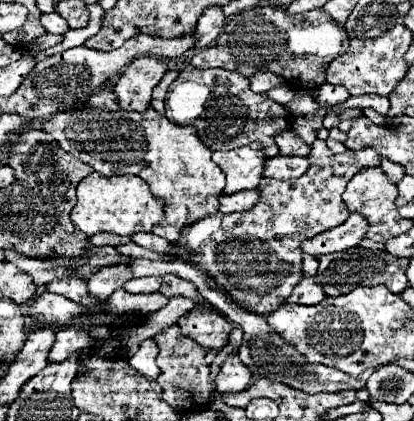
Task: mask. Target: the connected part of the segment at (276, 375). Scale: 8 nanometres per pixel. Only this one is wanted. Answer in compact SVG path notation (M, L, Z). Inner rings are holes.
M136 259L136 263L134 263L130 269L132 269L134 277L142 277L142 275L160 275L160 277L162 277L162 275L172 273L172 275L176 275L176 277L180 277L180 279L190 281L190 283L198 289L198 293L200 293L214 309L218 309L222 315L226 315L230 321L238 323L238 325L244 329L244 341L242 341L242 345L240 345L240 353L238 353L238 355L240 355L242 363L244 363L246 367L250 367L252 373L258 373L258 375L268 377L268 379L272 379L272 381L284 383L284 385L288 385L288 387L294 387L294 389L300 389L300 391L304 391L304 393L314 395L314 393L320 393L320 391L338 393L338 391L344 391L344 389L358 389L358 387L362 387L362 385L368 381L368 377L376 371L376 369L368 369L368 371L364 371L364 373L358 375L358 377L350 377L348 373L344 373L344 371L340 371L340 369L330 369L330 367L324 367L324 365L304 365L306 359L302 357L302 353L300 353L294 345L290 345L288 341L284 341L278 333L274 333L274 329L266 323L264 317L258 317L258 315L254 315L254 313L242 311L224 291L210 287L208 281L206 281L206 275L204 275L202 271L190 267L188 263L182 263L180 259L172 259L172 261Z

